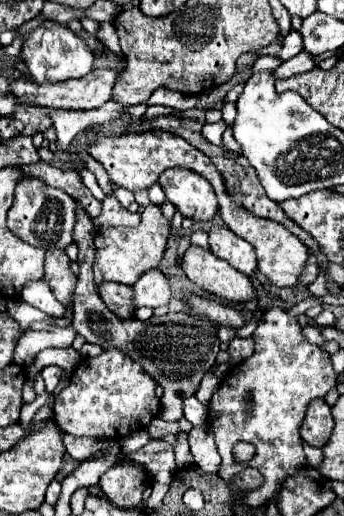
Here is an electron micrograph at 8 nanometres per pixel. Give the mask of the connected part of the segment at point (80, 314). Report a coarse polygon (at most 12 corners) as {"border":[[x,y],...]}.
{"border":[[78,206],[72,326],[130,356],[164,388],[158,418],[182,418],[216,362],[218,324],[170,312],[122,320],[94,286],[94,234]]}

